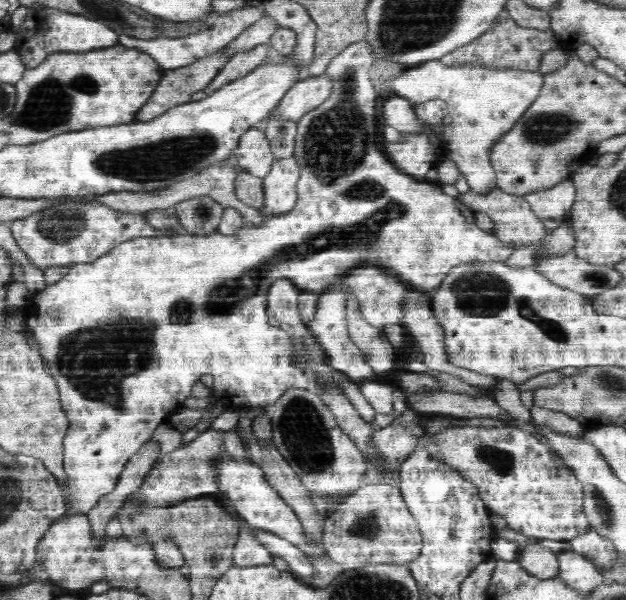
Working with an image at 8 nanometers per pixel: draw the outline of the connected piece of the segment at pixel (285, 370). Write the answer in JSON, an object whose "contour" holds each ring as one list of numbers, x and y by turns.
{"contour":[[365,40,351,43,346,49,342,50,340,55,330,60,329,66,324,74,324,78,331,81,332,89,325,102,322,102,315,110,308,112,296,125,296,136,293,157,298,163,300,169,299,182,297,183,298,202,295,209,287,215,269,216,269,219,262,226,255,226,252,223,243,226,234,236,224,236,218,232,210,234,178,234,172,237,140,237,117,244,106,254,98,256,92,262,74,262,68,265,69,270,54,284,49,284,39,293,29,295,25,300,24,306,20,308,22,316,25,319,27,332,32,339,42,362,48,371,48,376,54,379,56,389,58,389,59,399,63,404,64,412,67,414,69,424,66,436,63,442,63,465,64,480,59,481,60,499,64,501,67,512,72,515,87,515,98,503,99,500,110,494,119,483,120,475,126,468,128,461,138,452,141,444,155,434,155,430,162,424,165,424,169,416,182,409,185,400,191,394,192,385,199,380,203,374,212,374,213,398,221,400,226,407,232,404,236,406,238,402,247,402,252,408,262,404,272,405,276,398,282,396,282,392,290,386,298,388,308,387,306,375,298,367,292,365,292,349,290,349,289,333,281,330,279,327,272,327,267,322,266,314,266,292,268,286,276,280,282,278,289,280,294,287,301,292,316,293,321,295,336,288,344,290,346,304,350,302,350,314,348,314,348,336,360,351,366,365,374,370,374,360,380,360,380,329,370,322,364,320,362,308,358,298,354,296,352,288,346,286,349,276,355,271,355,268,374,267,374,269,384,270,384,273,398,278,402,285,406,284,408,290,418,291,420,295,430,295,435,288,440,286,444,276,452,266,462,262,474,262,474,260,498,260,507,261,512,253,518,247,517,242,504,242,500,240,497,231,482,231,476,225,475,211,468,208,459,197,449,196,444,192,444,184,440,182,432,183,425,180,425,176,430,170,438,164,441,157,447,156,447,151,442,141,432,132,432,126,440,125,442,120,448,115,448,104,444,100,430,100,423,104,415,104,414,108,420,121,426,123,427,129,413,135,405,135,405,143,388,143,384,136,379,136,376,131,375,103,376,95,370,80,369,71,371,65,376,59,371,54,370,48]]}

